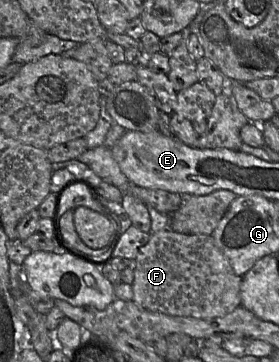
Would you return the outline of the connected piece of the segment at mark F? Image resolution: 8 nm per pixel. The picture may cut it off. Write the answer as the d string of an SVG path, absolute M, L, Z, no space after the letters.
M163 229L156 233L152 233L149 242L139 249L138 255L134 260L134 273L135 278L132 283L133 288L133 301L151 311L157 311L159 313L173 315L173 316L185 316L194 318L216 318L222 317L241 305L241 282L242 277L237 276L225 257L223 252L217 246L213 235L205 234L183 234L172 229Z

